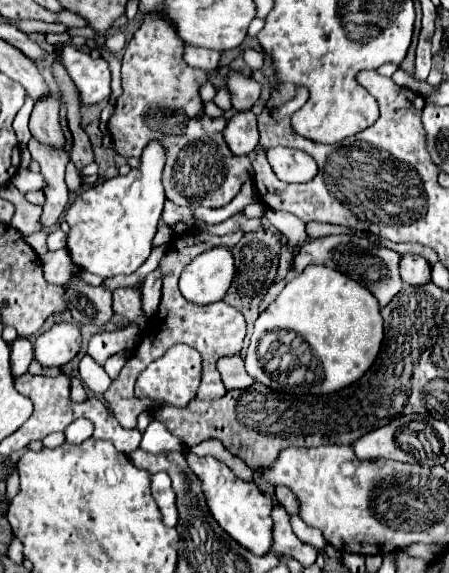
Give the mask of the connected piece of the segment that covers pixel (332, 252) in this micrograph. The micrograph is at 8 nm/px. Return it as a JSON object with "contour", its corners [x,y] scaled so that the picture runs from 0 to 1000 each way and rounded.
{"contour":[[[755,408],[755,412],[719,412],[706,419],[693,419],[684,429],[675,429],[653,457],[653,471],[675,475],[693,461],[733,464],[733,468],[777,482],[782,489],[800,492],[804,499],[813,499],[844,524],[844,534],[862,534],[871,527],[871,520],[898,503],[898,489],[889,482],[889,457],[893,457],[893,443],[884,443],[866,433],[844,433],[813,412]]]}

